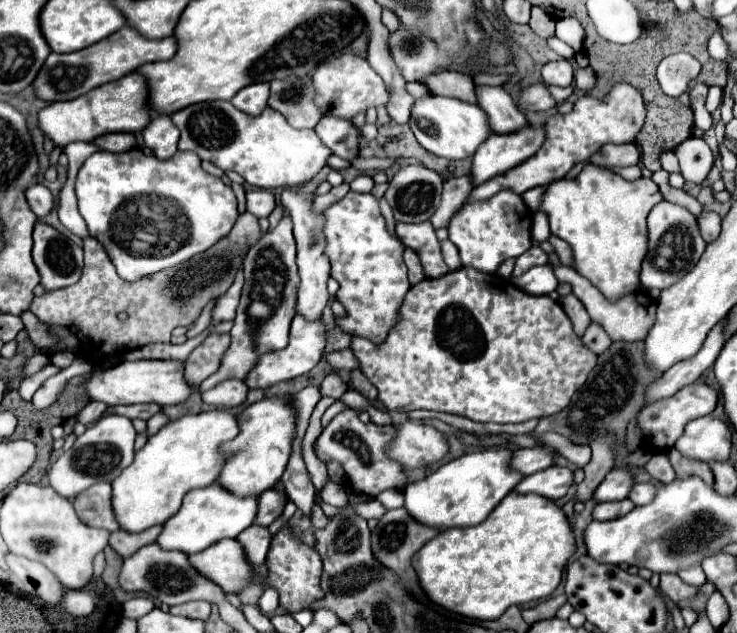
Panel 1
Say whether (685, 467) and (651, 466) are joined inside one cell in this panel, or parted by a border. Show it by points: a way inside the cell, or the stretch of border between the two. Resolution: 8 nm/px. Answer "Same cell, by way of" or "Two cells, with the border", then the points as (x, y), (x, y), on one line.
Two cells, with the border (666, 452), (667, 457), (670, 459), (672, 468), (675, 472), (675, 479)

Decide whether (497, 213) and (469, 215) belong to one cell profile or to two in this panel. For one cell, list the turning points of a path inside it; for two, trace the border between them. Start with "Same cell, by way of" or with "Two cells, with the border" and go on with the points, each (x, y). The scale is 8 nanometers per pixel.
Same cell, by way of (483, 214)

